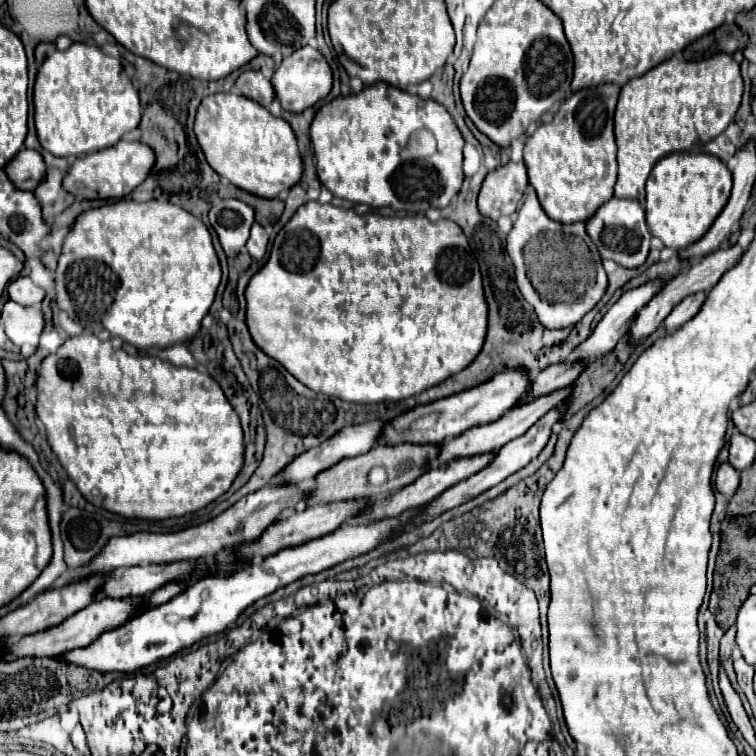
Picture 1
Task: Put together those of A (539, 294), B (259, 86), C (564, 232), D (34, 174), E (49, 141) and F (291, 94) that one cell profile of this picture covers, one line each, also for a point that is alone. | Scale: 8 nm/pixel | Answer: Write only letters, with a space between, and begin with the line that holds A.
A C
B
D
E
F

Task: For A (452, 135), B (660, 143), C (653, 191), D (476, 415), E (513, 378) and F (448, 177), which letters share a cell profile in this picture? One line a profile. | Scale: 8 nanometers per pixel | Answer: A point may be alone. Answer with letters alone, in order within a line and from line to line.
A F
B
C
D E

